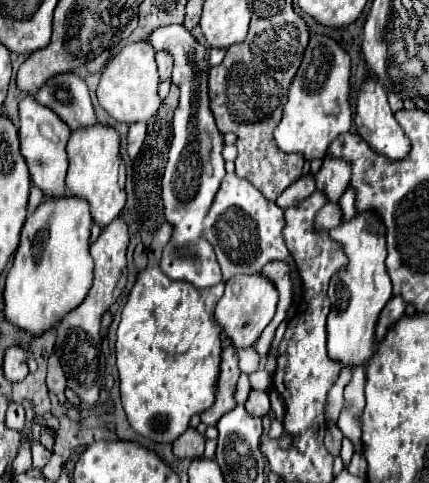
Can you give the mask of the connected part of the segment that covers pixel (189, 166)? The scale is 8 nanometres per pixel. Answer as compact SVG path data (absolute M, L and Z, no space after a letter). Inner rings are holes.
M183 24L161 26L153 30L147 40L155 50L163 50L173 56L175 62L173 82L181 88L179 106L173 116L173 142L169 148L169 160L163 172L163 186L161 186L165 220L173 226L173 236L165 246L161 270L173 280L185 280L197 288L209 288L221 282L221 270L213 254L213 248L203 238L203 220L225 176L225 162L221 156L223 136L217 130L209 108L209 92L207 92L209 66L205 62L205 46L201 46ZM179 246L193 246L195 252L199 254L199 260L191 260L175 254L175 248Z

